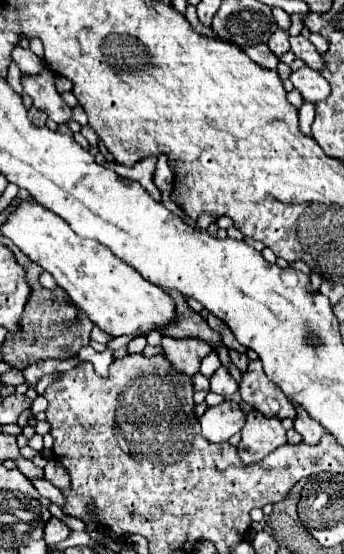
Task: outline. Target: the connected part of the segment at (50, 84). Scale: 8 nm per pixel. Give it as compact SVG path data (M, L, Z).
M42 69L38 75L22 73L22 77L20 77L24 93L32 97L34 107L48 113L48 117L52 121L66 123L72 119L72 113L70 113L70 107L60 99L54 79L56 79L56 75L50 69Z

